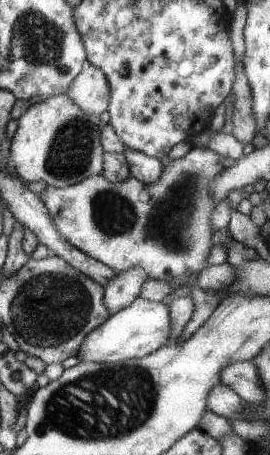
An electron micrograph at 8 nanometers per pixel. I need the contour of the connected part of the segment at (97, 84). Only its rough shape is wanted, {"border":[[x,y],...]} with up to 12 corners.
{"border":[[87,63],[66,94],[89,114],[109,109],[110,88]]}

